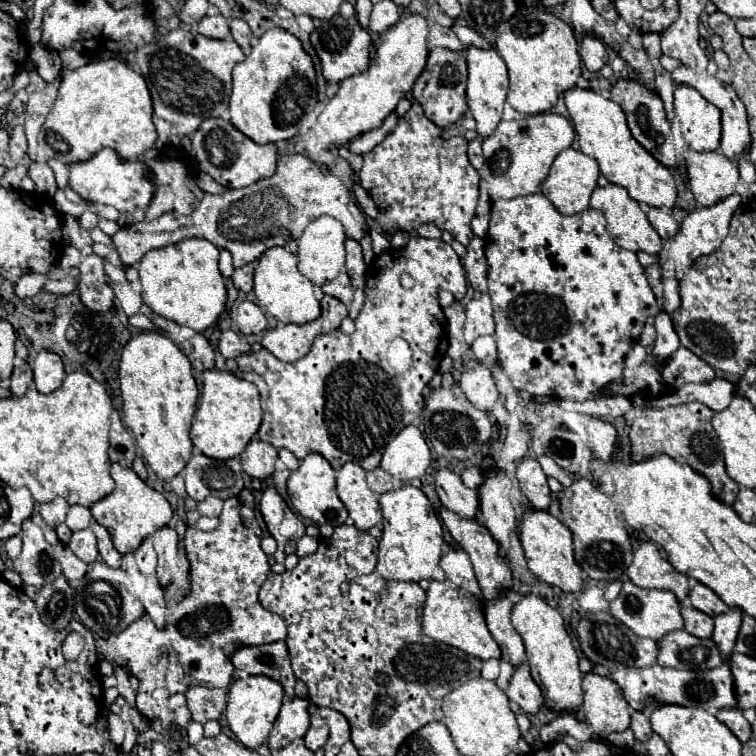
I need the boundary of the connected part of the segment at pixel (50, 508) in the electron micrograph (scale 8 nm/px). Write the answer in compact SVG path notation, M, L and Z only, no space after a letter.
M56 497L56 499L50 501L50 503L38 505L38 515L42 517L42 521L44 521L48 527L54 529L56 525L60 525L60 523L66 519L68 509L70 509L70 505L66 503L66 499Z

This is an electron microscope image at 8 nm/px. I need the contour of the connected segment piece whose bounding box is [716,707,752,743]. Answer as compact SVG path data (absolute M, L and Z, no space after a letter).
M730 707L730 709L718 709L716 711L716 717L740 739L740 741L750 741L752 739L752 725L744 719L742 711L736 709L736 707Z

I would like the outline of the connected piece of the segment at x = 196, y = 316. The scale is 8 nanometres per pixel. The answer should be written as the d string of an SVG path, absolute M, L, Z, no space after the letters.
M190 237L148 251L140 263L140 285L144 303L156 313L178 325L204 331L213 327L225 310L227 291L224 277L218 273L218 247L206 239Z

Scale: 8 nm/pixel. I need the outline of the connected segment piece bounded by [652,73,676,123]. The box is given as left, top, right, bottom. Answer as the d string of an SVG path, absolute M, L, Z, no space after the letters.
M656 73L654 75L654 81L652 81L652 91L656 91L658 93L658 97L662 99L662 103L664 103L664 111L666 111L666 119L672 123L672 93L674 93L674 87L676 87L676 83L674 83L674 79L670 77L670 75L660 75L660 73Z

